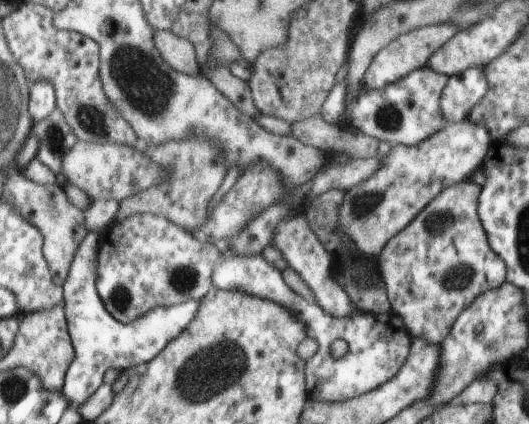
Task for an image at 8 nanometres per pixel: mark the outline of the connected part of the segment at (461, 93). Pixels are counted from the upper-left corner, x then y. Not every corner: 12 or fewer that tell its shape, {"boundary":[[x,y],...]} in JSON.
{"boundary":[[482,68],[449,76],[441,91],[446,125],[465,120],[485,93]]}

